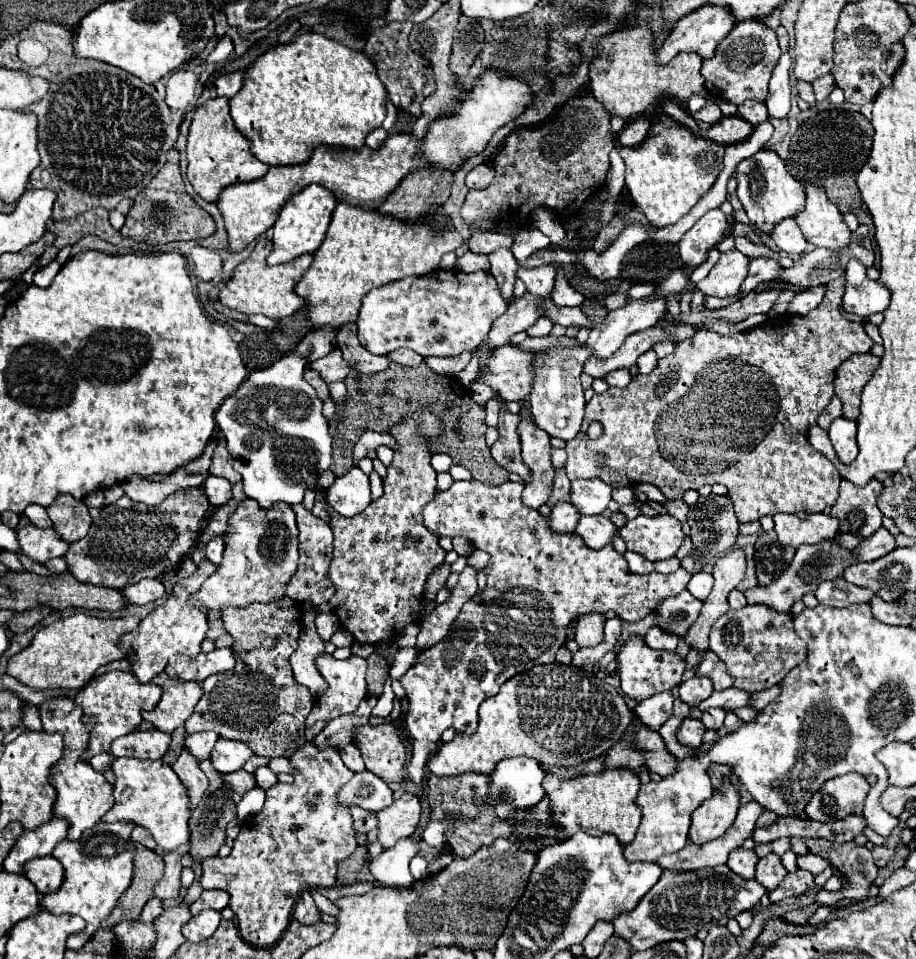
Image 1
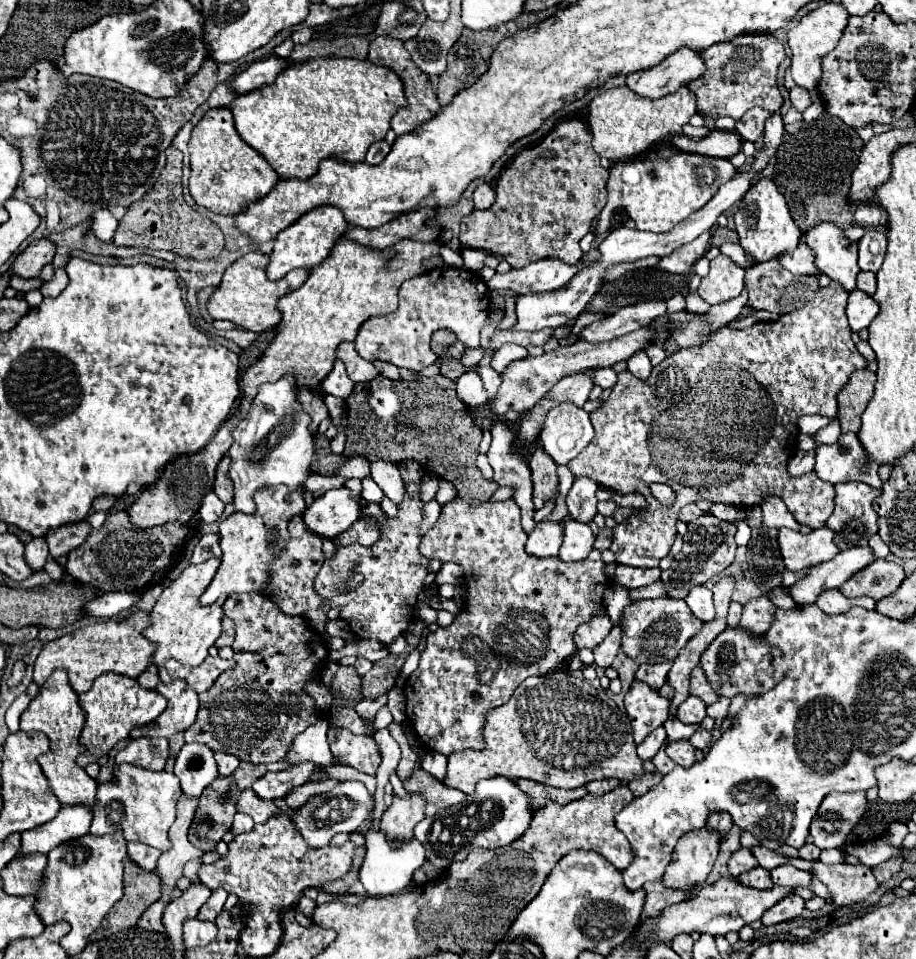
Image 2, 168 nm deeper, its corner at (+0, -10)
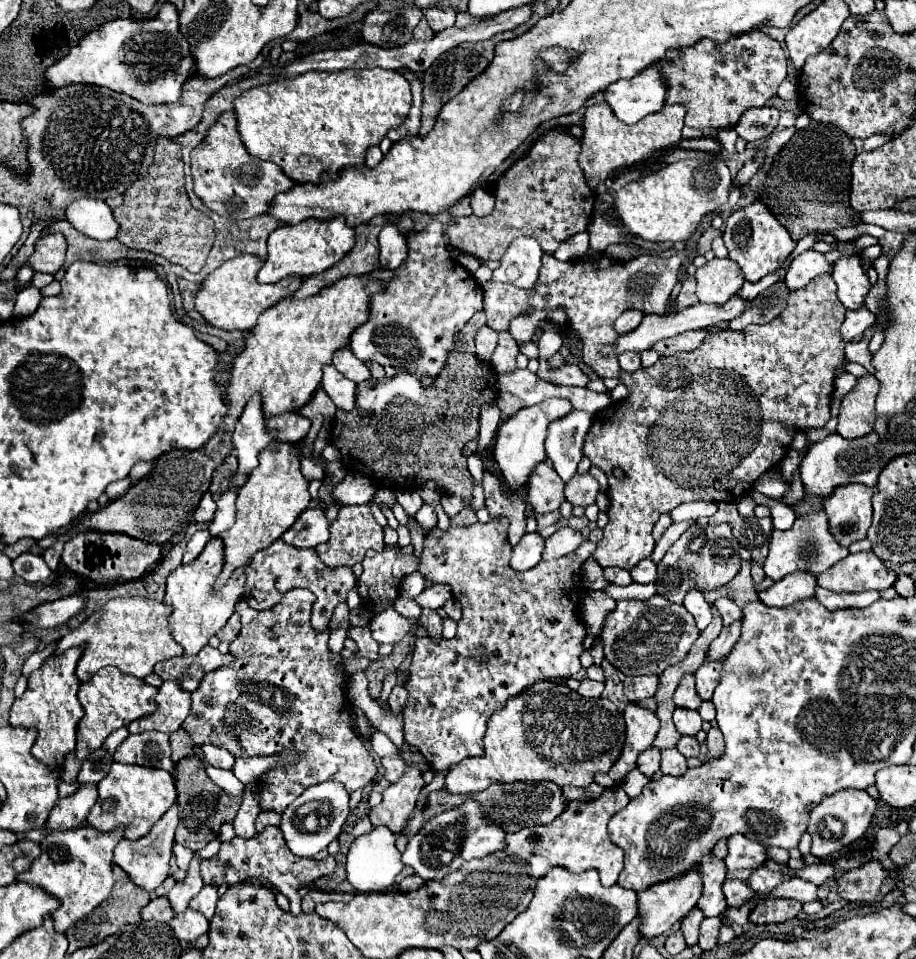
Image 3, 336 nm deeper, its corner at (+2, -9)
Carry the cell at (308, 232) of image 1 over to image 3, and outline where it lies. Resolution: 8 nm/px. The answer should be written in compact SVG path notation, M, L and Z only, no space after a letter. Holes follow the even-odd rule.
M342 217L328 219L324 223L318 221L300 221L296 225L280 225L268 237L268 257L264 267L258 273L260 283L276 283L288 275L298 275L302 279L310 275L318 275L338 263L354 245L354 229L346 225Z

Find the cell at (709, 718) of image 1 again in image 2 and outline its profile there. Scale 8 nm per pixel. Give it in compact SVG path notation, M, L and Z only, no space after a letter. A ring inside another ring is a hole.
M698 728L698 730L692 734L690 742L692 742L696 748L704 750L704 748L708 748L708 746L712 744L712 734L710 734L706 728Z

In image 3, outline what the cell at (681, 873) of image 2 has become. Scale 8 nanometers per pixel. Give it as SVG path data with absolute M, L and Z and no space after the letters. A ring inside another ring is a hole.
M690 871L688 875L682 875L680 879L668 881L668 883L658 883L656 887L650 887L646 891L638 893L638 917L640 917L640 937L642 939L652 939L658 937L666 931L670 931L670 927L680 921L692 907L696 907L698 899L700 899L700 873Z

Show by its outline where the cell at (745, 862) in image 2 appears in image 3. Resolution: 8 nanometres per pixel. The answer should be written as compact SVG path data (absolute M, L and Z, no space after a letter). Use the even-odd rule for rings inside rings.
M732 835L728 837L728 855L724 859L726 867L730 871L734 869L758 869L768 859L768 847L762 843L756 843L754 839L748 839L744 835Z

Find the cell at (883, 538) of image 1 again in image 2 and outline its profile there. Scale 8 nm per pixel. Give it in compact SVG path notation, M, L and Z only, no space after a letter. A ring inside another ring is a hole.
M870 546L844 550L844 552L836 554L832 560L822 562L820 566L814 566L806 578L802 578L800 582L796 582L790 588L790 596L800 606L814 604L816 596L822 590L840 588L846 580L850 580L856 572L870 566L874 560L876 560L876 556Z

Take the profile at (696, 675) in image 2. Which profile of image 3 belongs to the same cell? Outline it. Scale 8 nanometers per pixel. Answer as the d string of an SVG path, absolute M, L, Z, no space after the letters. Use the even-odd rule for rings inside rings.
M694 675L682 677L672 699L674 699L674 705L682 709L698 709L702 705L702 699L696 695L696 689L694 689Z

